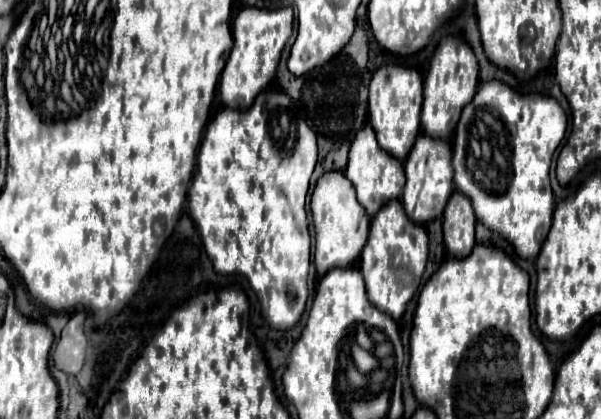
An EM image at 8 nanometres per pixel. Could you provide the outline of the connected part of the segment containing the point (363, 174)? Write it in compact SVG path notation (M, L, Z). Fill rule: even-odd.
M364 125L362 131L358 131L358 135L354 137L354 143L348 155L348 165L346 165L346 177L352 181L358 201L362 203L368 215L374 215L386 201L398 199L404 183L402 161L394 159L392 155L386 155L386 151L378 147L378 141L374 139L374 129L370 125Z

